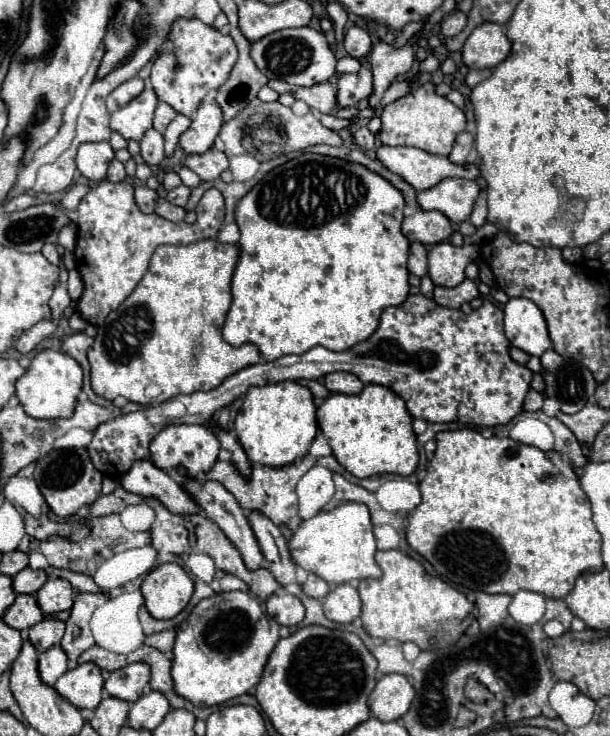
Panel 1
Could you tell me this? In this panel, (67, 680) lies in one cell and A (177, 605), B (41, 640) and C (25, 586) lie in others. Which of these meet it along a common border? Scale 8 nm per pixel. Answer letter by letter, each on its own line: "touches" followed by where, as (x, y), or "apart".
A: apart
B: apart
C: apart

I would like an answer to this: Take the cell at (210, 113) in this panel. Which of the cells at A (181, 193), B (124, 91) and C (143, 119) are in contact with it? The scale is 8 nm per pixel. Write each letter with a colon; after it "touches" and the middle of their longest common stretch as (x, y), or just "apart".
A: apart
B: apart
C: apart

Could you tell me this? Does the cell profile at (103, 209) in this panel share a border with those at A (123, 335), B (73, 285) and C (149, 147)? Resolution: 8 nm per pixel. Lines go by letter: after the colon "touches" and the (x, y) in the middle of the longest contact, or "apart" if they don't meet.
A: touches (148, 268)
B: touches (81, 284)
C: apart

